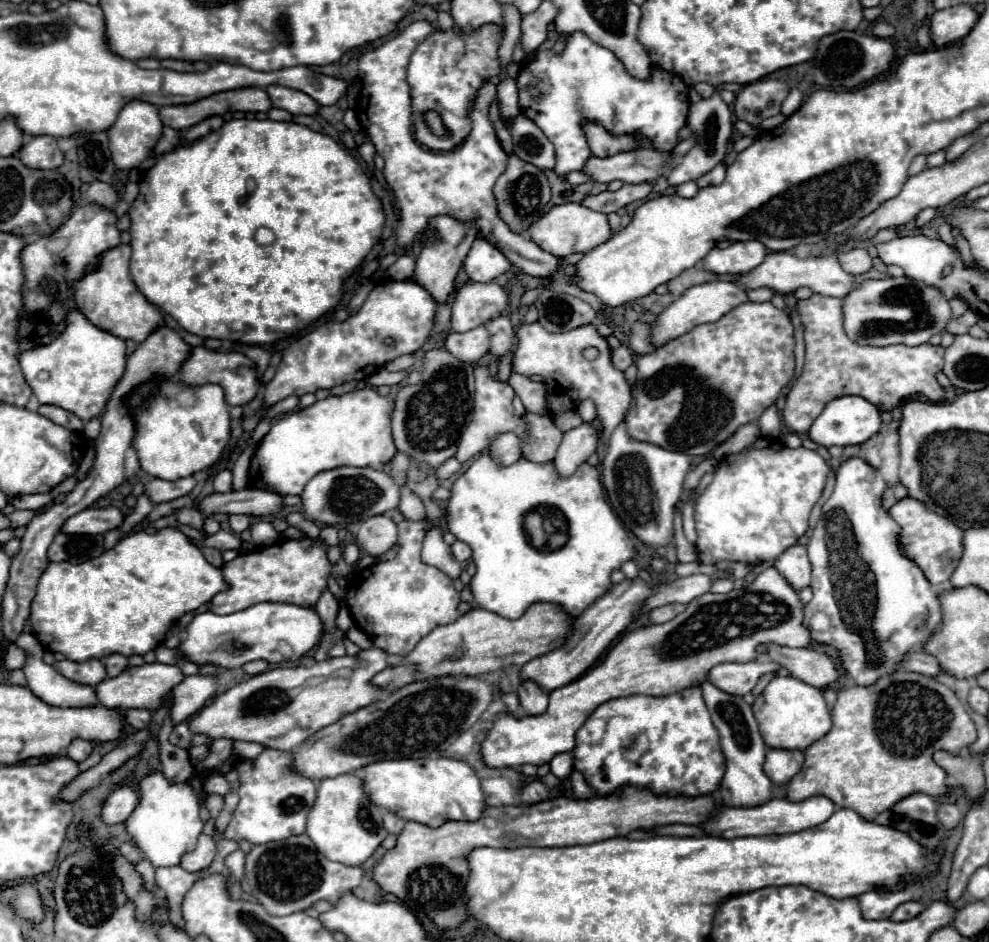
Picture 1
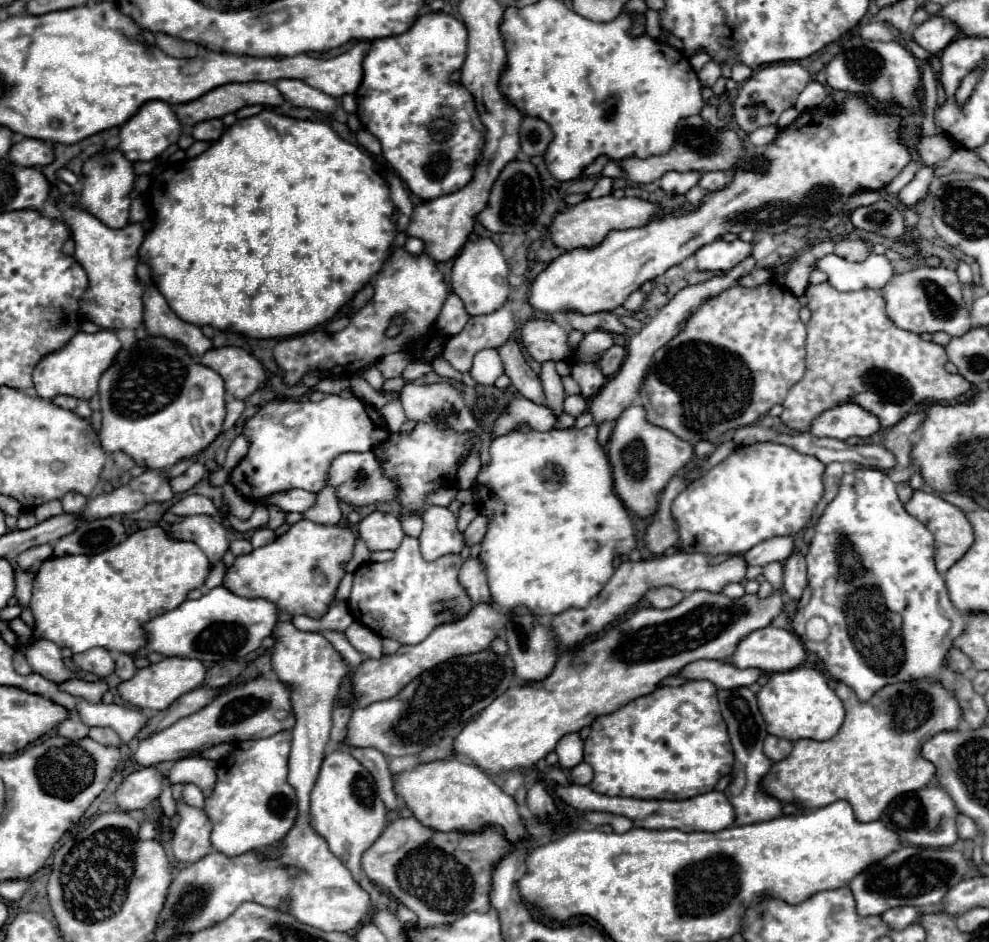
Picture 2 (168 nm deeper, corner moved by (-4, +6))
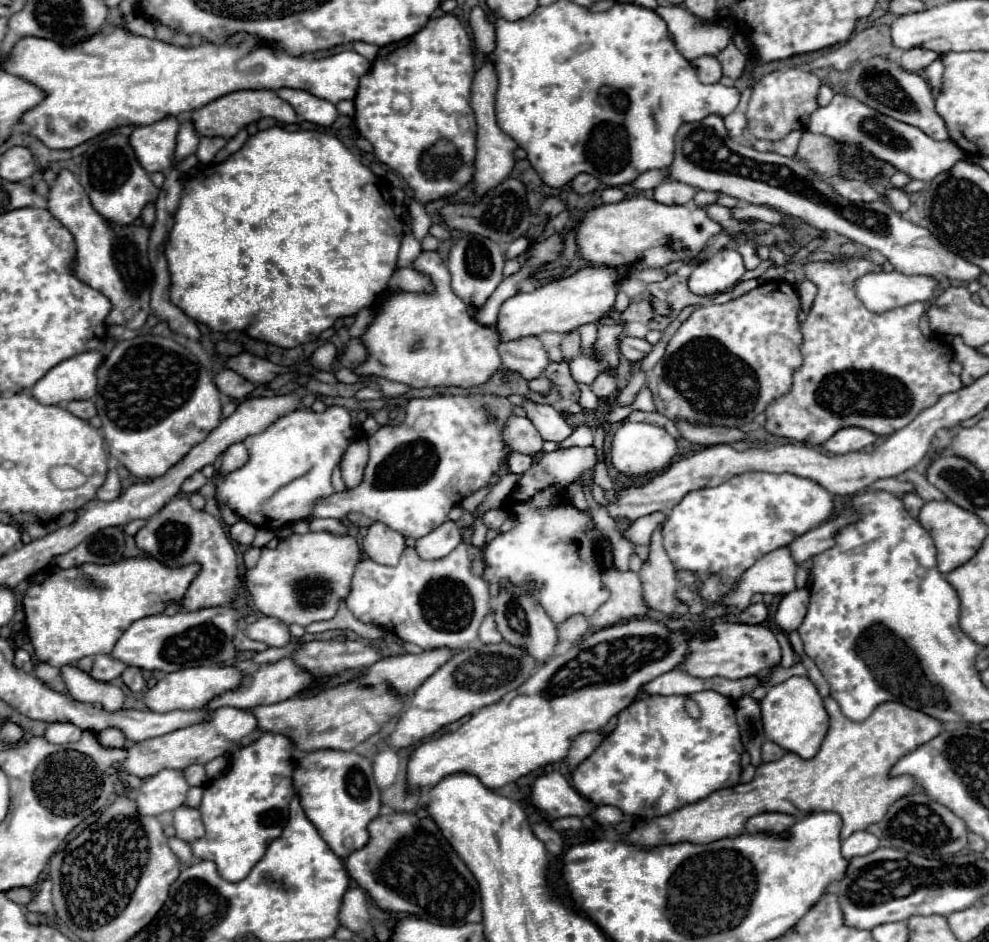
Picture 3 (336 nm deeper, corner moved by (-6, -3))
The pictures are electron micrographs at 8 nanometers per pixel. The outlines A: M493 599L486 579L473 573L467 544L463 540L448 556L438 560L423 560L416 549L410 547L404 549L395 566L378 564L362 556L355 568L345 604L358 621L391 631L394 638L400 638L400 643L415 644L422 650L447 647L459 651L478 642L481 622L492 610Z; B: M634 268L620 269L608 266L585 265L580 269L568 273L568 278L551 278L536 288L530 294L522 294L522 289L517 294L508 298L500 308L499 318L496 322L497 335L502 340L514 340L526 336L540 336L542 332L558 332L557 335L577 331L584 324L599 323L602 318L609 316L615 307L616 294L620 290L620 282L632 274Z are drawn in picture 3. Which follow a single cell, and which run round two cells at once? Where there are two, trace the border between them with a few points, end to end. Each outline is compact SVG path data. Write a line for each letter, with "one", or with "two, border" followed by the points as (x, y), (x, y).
A: one
B: one

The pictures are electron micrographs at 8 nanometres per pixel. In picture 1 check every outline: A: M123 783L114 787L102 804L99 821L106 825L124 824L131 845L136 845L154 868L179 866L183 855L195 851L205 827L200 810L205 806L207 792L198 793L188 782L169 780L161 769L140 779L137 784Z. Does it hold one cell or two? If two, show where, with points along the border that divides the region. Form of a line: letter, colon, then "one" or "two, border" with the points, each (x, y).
A: two, border (134, 785), (137, 802), (124, 823)

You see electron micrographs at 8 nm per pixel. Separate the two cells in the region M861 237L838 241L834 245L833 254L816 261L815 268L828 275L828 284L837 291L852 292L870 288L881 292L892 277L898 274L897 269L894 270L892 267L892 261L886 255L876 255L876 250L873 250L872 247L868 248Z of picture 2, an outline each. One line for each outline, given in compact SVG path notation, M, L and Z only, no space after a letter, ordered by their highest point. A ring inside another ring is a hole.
M862 236L857 238L848 238L838 241L834 245L833 254L837 257L843 257L848 261L860 261L864 260L873 250L872 247L868 248L868 245L861 239Z
M876 250L860 261L848 261L834 254L826 255L816 261L815 268L828 275L828 284L843 292L866 288L881 292L898 274L897 269L892 267L892 261L886 255L876 255Z

